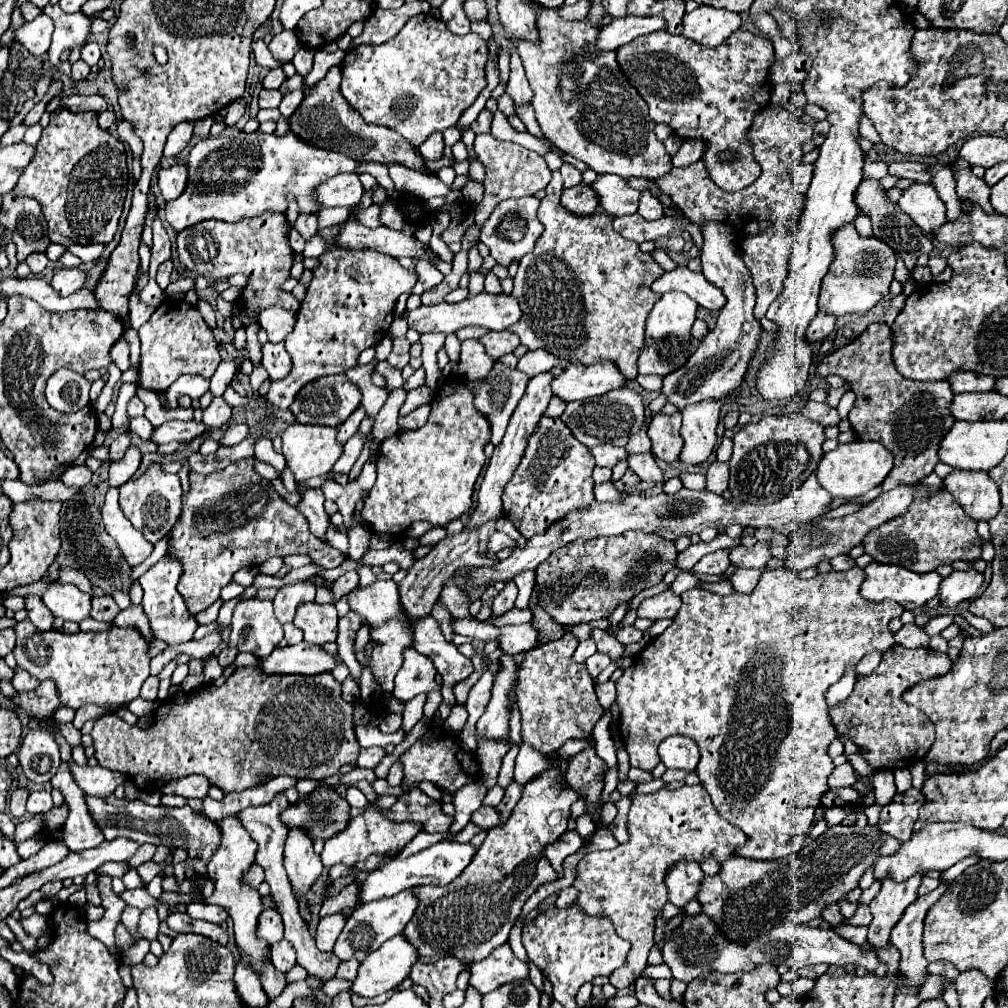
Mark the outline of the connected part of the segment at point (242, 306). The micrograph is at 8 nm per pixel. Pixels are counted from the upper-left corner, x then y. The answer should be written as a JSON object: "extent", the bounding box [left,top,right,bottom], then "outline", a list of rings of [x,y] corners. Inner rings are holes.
{"extent":[178,213,300,313],"outline":[[[266,213],[262,217],[242,219],[238,223],[204,221],[178,233],[178,259],[188,271],[204,277],[208,275],[208,279],[226,279],[236,273],[246,275],[248,283],[234,303],[240,311],[256,309],[260,313],[262,309],[276,305],[296,313],[300,309],[298,299],[282,289],[282,283],[290,277],[290,267],[294,263],[294,251],[290,247],[288,233],[290,225],[286,221],[286,215],[280,213]],[[204,247],[216,249],[210,249],[210,255],[204,257]],[[206,263],[210,265],[206,267]]]}

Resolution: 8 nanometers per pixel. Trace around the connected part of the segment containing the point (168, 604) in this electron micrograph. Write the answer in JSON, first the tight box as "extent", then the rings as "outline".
{"extent":[138,555,198,645],"outline":[[[164,555],[158,563],[154,563],[138,581],[144,589],[142,607],[146,617],[150,619],[150,629],[156,639],[168,643],[168,645],[180,645],[192,639],[192,633],[198,627],[196,617],[184,607],[184,597],[178,593],[178,581],[184,573],[184,567],[180,567],[180,559],[172,559],[172,555]]]}

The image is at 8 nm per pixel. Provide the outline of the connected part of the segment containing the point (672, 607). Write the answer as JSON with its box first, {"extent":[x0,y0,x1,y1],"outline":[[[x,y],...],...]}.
{"extent":[638,591,682,621],"outline":[[[664,591],[660,595],[644,599],[640,603],[640,607],[638,607],[638,617],[652,619],[652,621],[670,619],[670,617],[674,617],[678,613],[680,605],[682,605],[680,595],[676,595],[674,591]]]}

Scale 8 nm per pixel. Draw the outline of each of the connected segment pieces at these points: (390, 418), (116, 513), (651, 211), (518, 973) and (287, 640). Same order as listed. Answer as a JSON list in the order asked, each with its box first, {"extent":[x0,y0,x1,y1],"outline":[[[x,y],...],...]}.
[{"extent":[372,389,406,443],"outline":[[[392,389],[388,393],[388,399],[384,403],[384,407],[380,409],[380,413],[374,419],[374,427],[372,427],[372,437],[382,443],[386,437],[392,437],[398,431],[398,411],[402,407],[406,399],[406,391],[404,389]]]},{"extent":[102,487,154,567],"outline":[[[110,487],[106,493],[106,501],[102,507],[102,523],[106,527],[106,533],[118,543],[124,559],[136,567],[142,561],[146,561],[152,551],[154,545],[148,543],[138,529],[132,527],[132,523],[126,519],[126,515],[120,511],[120,503],[118,503],[118,489]]]},{"extent":[638,189,664,219],"outline":[[[644,189],[642,195],[640,195],[640,207],[638,207],[638,213],[640,213],[644,219],[658,219],[660,215],[664,215],[662,203],[652,195],[650,189]]]},{"extent":[470,943,530,993],"outline":[[[508,943],[502,947],[496,947],[488,959],[472,963],[470,967],[470,985],[474,985],[480,993],[494,991],[496,987],[516,981],[516,979],[528,979],[530,981],[530,969],[526,961],[520,961]]]},{"extent":[280,623,302,645],"outline":[[[294,623],[284,625],[284,639],[280,645],[296,645],[302,641],[302,631]]]}]

